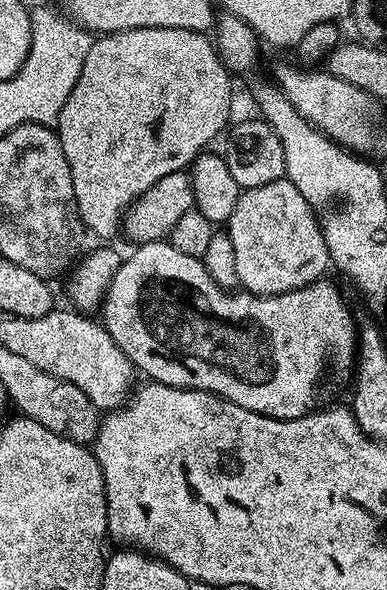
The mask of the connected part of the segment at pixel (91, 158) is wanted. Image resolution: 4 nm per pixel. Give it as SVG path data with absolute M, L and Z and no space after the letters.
M134 28L123 30L117 34L105 34L97 37L90 48L90 56L86 56L86 64L82 64L82 76L78 76L78 84L74 84L74 92L70 92L70 100L60 113L58 135L66 161L70 166L70 177L73 181L74 196L77 198L77 210L83 229L90 235L97 234L100 240L110 240L122 226L124 211L146 188L150 188L162 180L162 176L170 176L170 172L187 171L197 155L205 153L216 137L225 133L229 125L228 117L232 114L232 82L230 71L220 62L216 55L213 39L207 33L186 28Z

